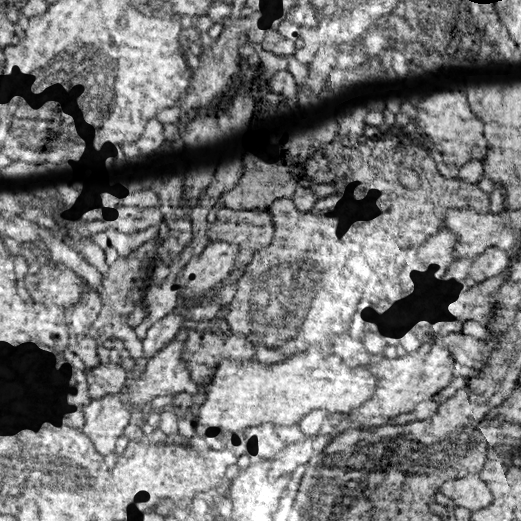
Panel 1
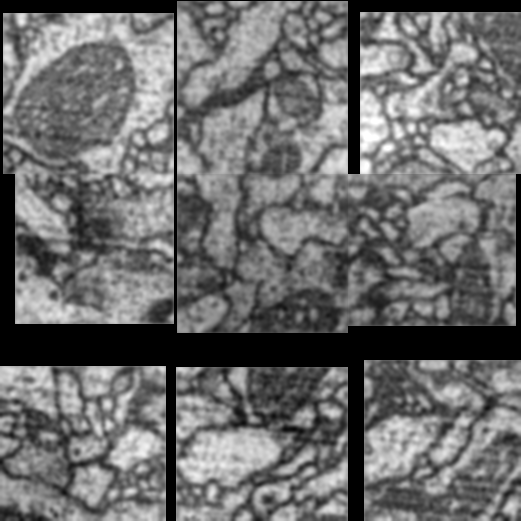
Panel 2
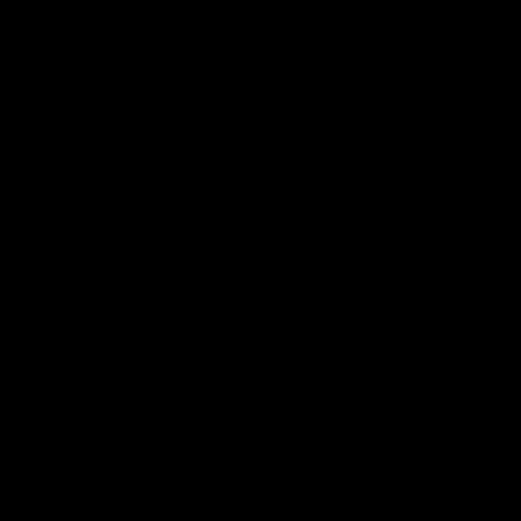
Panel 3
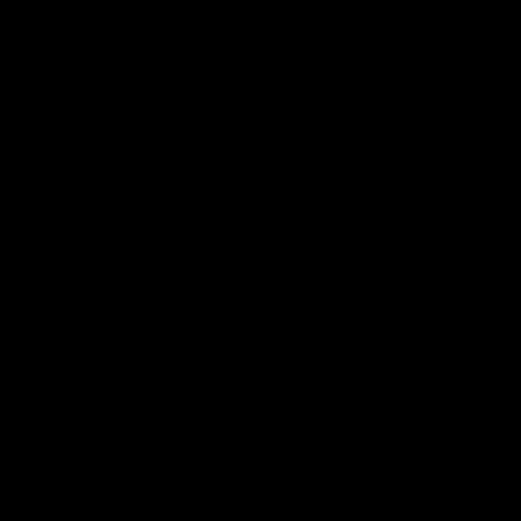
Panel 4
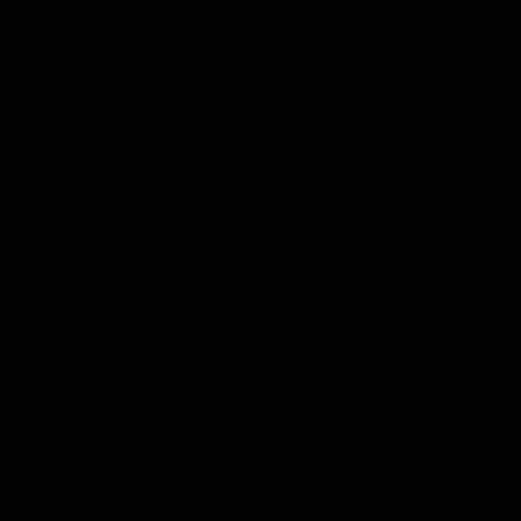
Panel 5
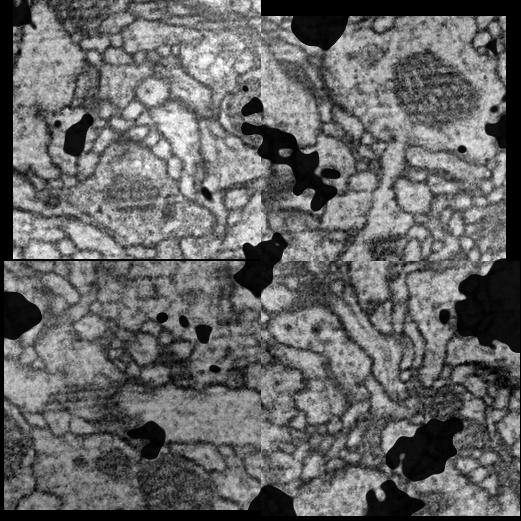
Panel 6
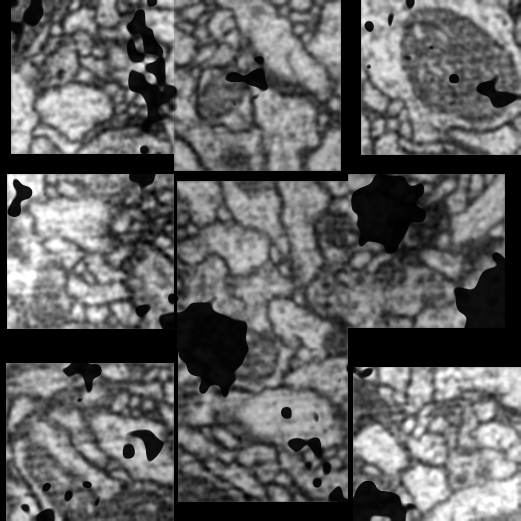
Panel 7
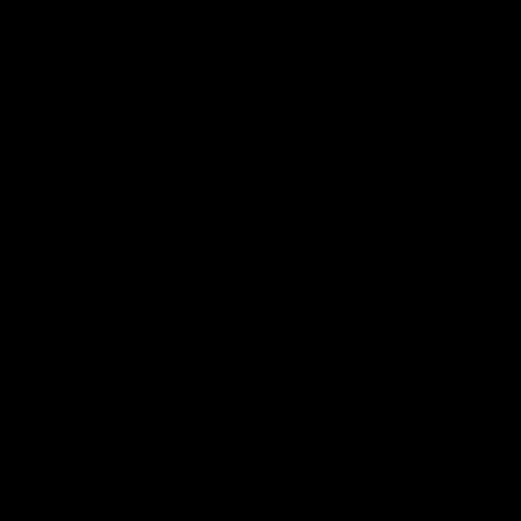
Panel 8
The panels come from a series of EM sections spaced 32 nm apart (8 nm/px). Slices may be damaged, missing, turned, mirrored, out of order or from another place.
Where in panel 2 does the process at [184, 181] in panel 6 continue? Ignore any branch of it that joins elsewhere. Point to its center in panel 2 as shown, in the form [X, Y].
[338, 169]

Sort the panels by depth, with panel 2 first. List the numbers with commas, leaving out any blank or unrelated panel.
2, 7, 1, 6

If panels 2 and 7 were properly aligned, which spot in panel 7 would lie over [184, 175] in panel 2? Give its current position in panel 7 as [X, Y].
[343, 195]

